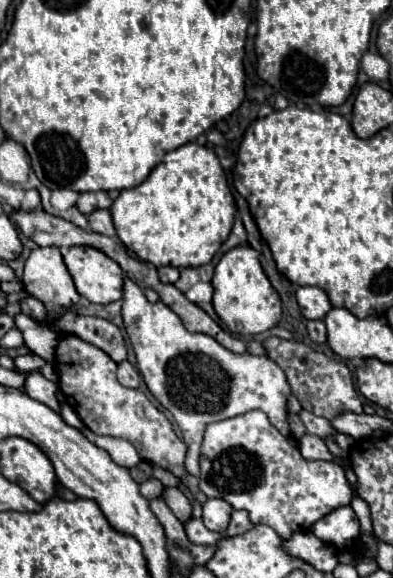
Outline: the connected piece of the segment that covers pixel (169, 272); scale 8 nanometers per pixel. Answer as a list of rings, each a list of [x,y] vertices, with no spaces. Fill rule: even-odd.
[[[159,267],[157,269],[161,283],[175,283],[179,279],[179,269],[177,267]]]

